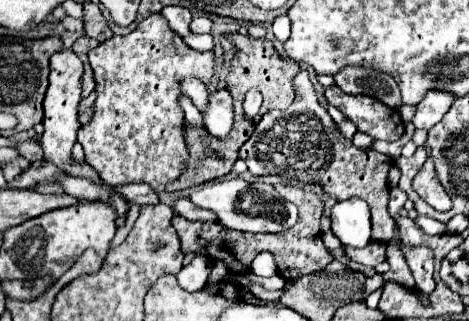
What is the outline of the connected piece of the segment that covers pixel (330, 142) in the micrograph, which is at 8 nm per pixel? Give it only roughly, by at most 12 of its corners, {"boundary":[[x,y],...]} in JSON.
{"boundary":[[306,70],[268,110],[240,158],[254,176],[318,182],[366,200],[372,240],[398,240],[392,160],[342,138]]}

